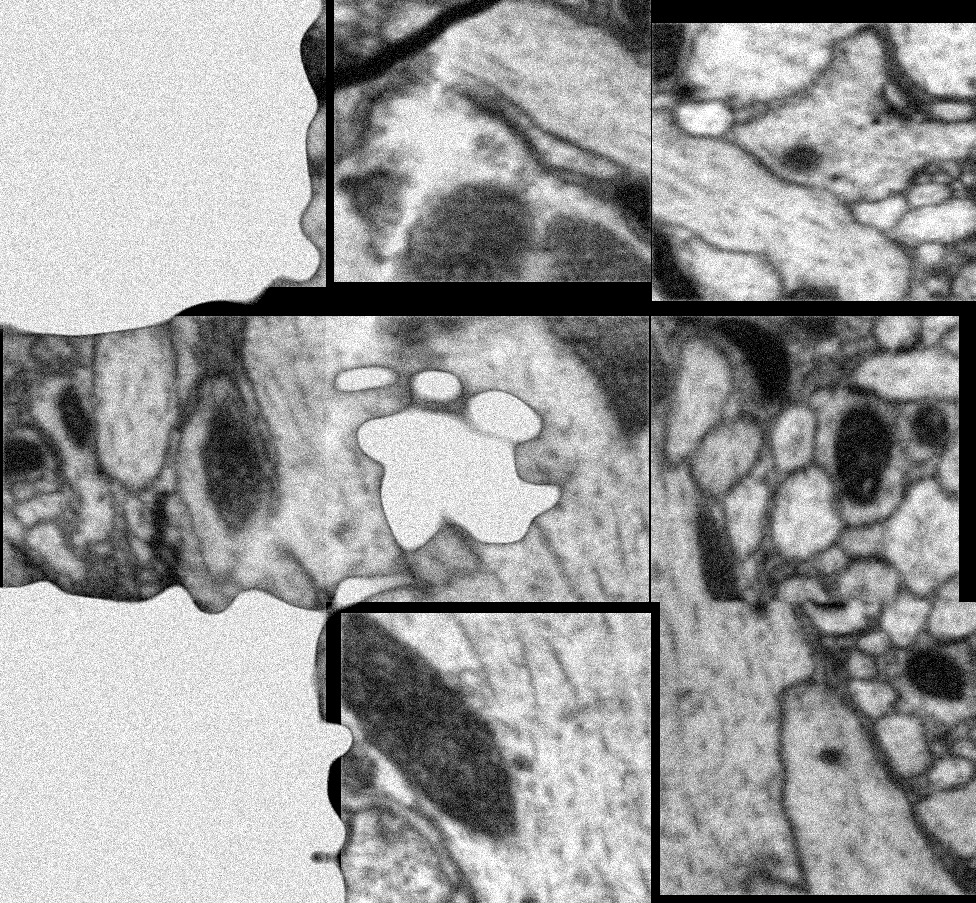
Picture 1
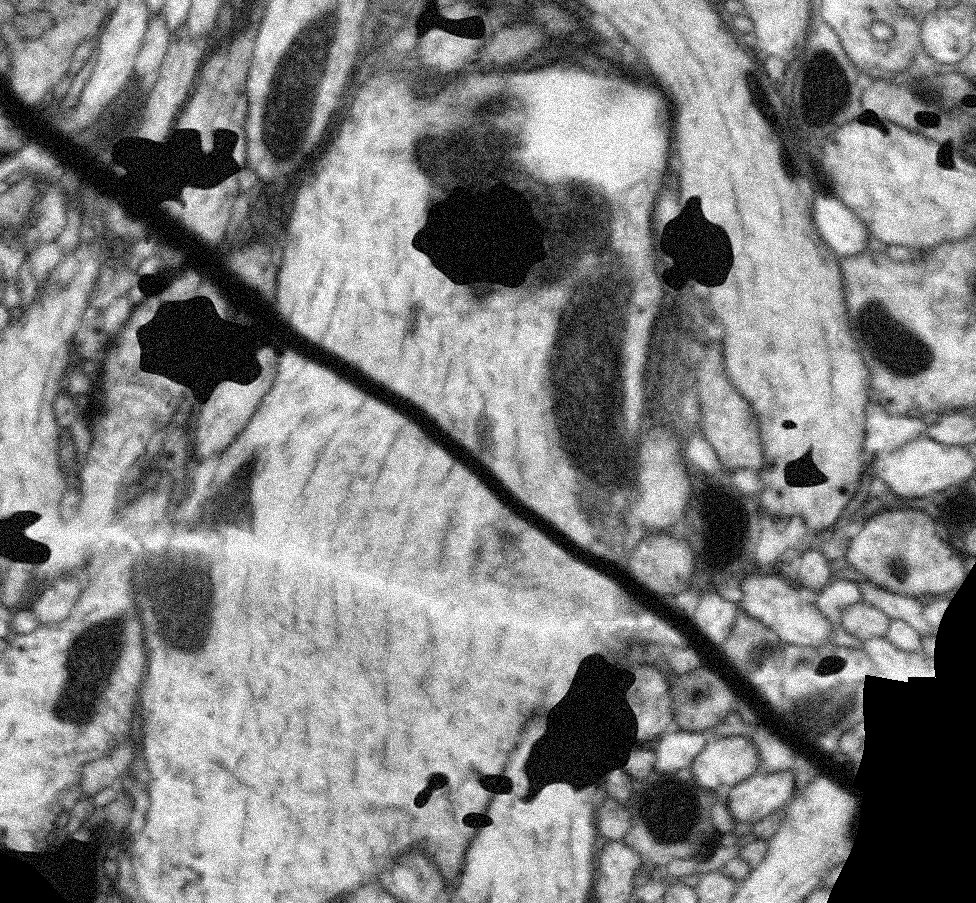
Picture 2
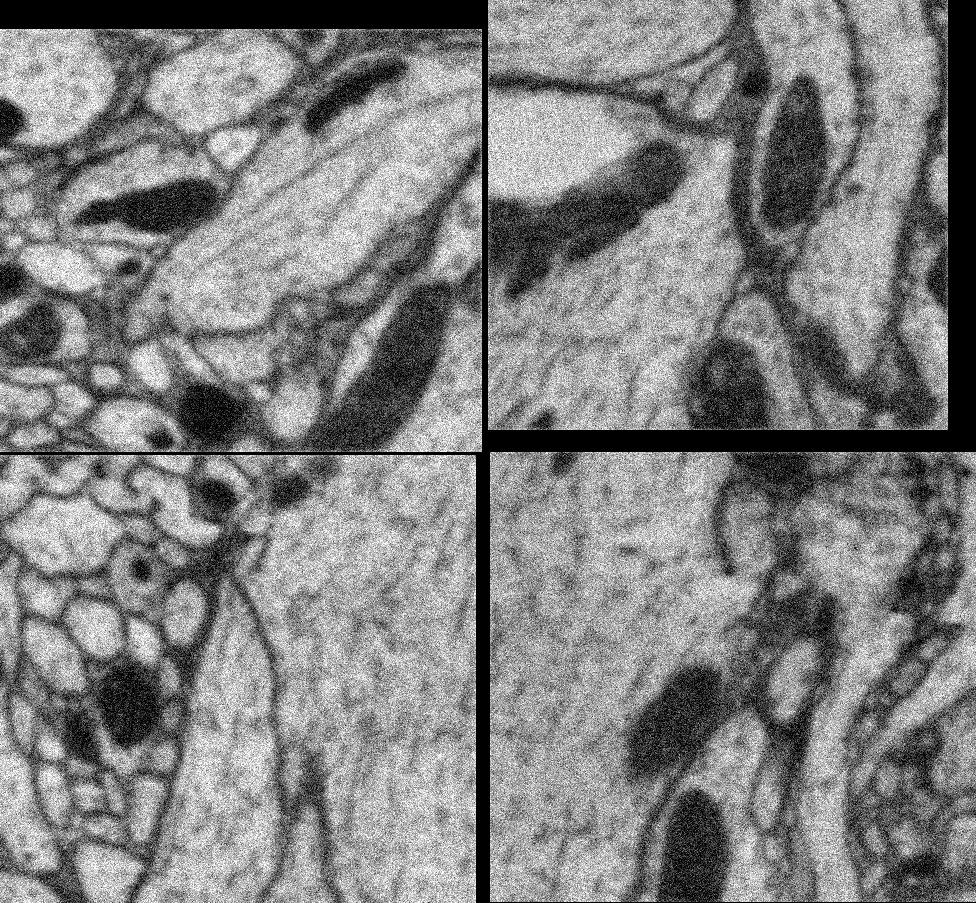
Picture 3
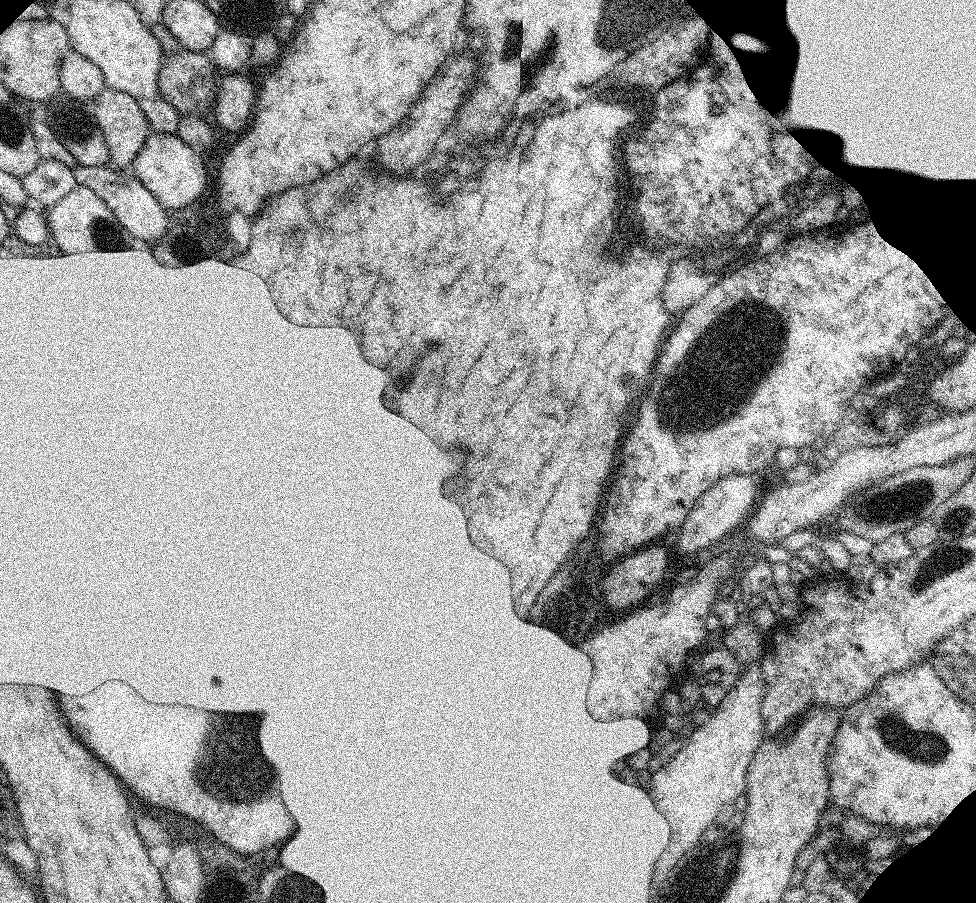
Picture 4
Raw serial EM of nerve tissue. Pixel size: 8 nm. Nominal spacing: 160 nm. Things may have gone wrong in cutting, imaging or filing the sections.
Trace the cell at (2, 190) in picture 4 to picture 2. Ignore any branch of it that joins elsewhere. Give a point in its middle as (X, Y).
(909, 610)

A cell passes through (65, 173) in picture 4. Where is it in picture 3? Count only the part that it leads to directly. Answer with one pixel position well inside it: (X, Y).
(74, 402)

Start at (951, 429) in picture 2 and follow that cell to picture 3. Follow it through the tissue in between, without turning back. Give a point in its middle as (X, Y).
(42, 229)

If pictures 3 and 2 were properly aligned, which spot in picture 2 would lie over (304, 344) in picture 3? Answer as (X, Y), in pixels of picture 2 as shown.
(703, 361)

